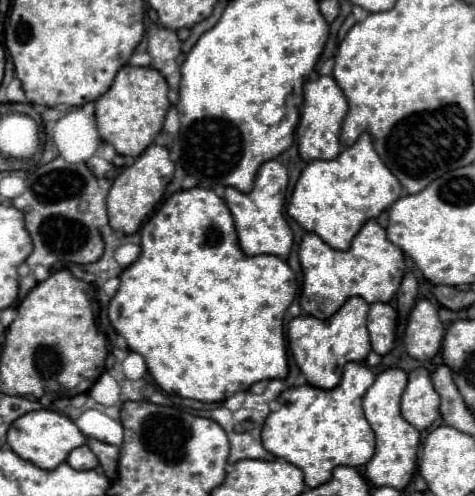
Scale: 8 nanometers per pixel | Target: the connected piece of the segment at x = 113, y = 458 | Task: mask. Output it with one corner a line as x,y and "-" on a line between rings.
87,438
87,446
93,450
93,454
99,458
101,468
105,470
109,480
115,480
117,476
117,458
119,458
119,446
99,442
95,438

